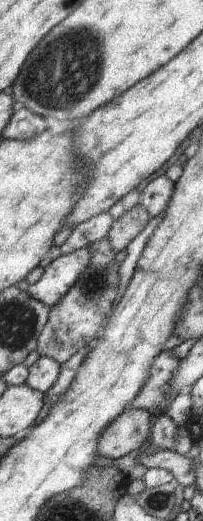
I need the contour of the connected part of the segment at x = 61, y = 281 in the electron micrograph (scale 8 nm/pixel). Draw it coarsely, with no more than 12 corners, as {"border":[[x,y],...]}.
{"border":[[88,247],[45,263],[33,299],[52,308],[83,276]]}

